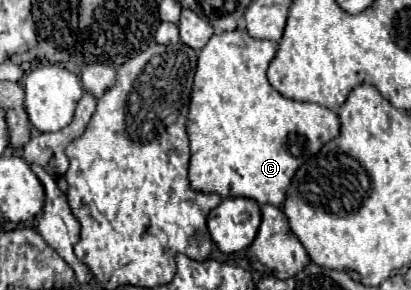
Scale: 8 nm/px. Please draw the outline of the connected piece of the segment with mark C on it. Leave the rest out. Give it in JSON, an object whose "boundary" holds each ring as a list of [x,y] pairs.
{"boundary":[[[236,28],[232,32],[214,34],[198,56],[198,68],[194,76],[188,136],[190,136],[190,186],[198,192],[216,192],[222,198],[244,196],[258,204],[280,206],[286,200],[286,190],[296,170],[314,156],[324,144],[340,134],[340,118],[330,108],[296,102],[276,92],[266,76],[270,62],[274,60],[278,46],[270,40],[252,38],[246,30]]]}

